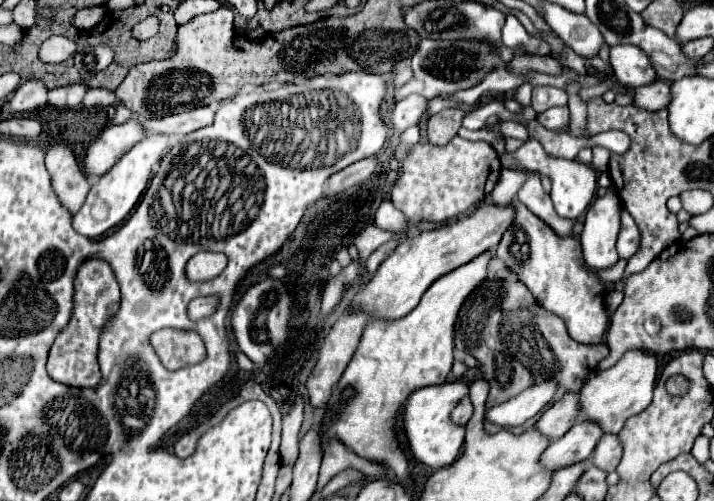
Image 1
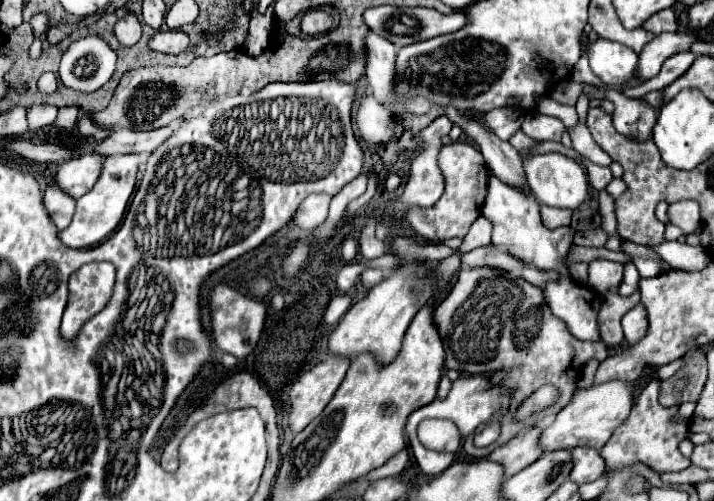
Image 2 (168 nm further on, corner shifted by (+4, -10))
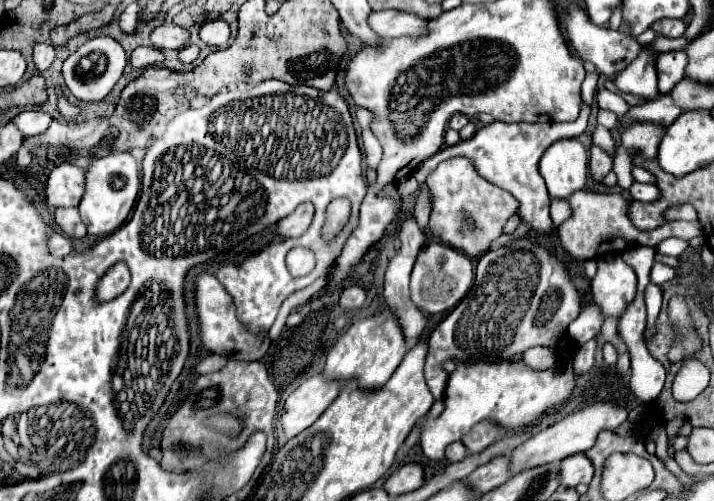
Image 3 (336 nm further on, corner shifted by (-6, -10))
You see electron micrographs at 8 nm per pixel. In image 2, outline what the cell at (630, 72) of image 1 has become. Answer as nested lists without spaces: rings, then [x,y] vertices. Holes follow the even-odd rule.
[[[598,38],[596,42],[584,40],[584,52],[588,56],[592,72],[604,84],[626,84],[634,78],[638,54],[624,44]]]

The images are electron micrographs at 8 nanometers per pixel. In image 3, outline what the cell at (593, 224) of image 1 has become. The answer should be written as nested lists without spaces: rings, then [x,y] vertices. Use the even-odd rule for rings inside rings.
[[[620,256],[598,258],[598,272],[590,292],[604,316],[622,316],[636,296],[636,274]]]

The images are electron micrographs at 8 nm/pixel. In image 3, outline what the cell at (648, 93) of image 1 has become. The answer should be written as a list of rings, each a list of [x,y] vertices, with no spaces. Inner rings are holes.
[[[630,122],[630,126],[622,130],[622,144],[630,154],[654,158],[658,154],[662,132],[664,128],[652,122]]]

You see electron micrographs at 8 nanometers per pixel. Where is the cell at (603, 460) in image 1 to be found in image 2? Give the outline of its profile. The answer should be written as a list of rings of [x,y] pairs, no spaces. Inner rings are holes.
[[[574,448],[570,450],[572,454],[572,472],[570,472],[570,480],[576,484],[584,484],[584,482],[594,482],[602,476],[606,462],[602,462],[602,456],[594,450],[594,448]]]

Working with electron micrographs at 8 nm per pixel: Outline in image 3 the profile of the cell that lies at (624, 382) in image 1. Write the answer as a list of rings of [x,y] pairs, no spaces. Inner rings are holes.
[[[596,400],[588,406],[584,406],[582,410],[576,410],[572,414],[564,416],[556,424],[540,430],[530,440],[526,440],[522,446],[518,446],[512,452],[512,472],[518,474],[522,470],[536,468],[536,466],[550,464],[550,462],[560,462],[570,454],[590,450],[596,444],[596,438],[602,430],[616,430],[626,420],[628,420],[628,410],[624,406],[620,406],[616,402],[610,402],[610,400]]]

